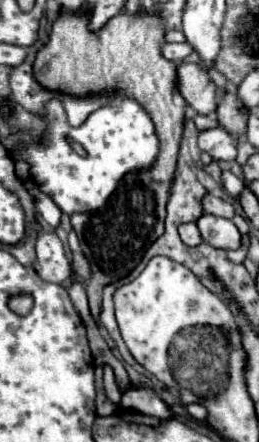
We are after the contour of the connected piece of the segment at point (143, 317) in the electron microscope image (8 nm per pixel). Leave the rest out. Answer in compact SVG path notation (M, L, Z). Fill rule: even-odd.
M154 256L138 278L120 286L114 292L114 306L118 328L132 356L170 388L176 386L176 380L168 368L170 340L188 326L216 326L236 322L224 300L202 286L202 282L188 268L168 260L166 256Z

